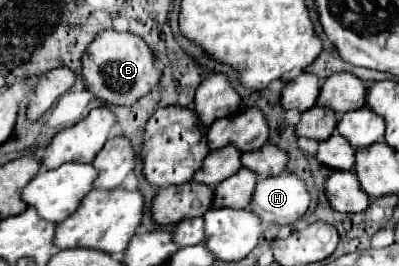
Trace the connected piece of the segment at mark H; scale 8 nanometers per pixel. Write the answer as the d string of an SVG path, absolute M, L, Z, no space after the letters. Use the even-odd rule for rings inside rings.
M282 174L274 178L258 180L254 196L250 200L250 210L260 216L266 224L292 224L310 206L310 194L304 182L296 174Z

